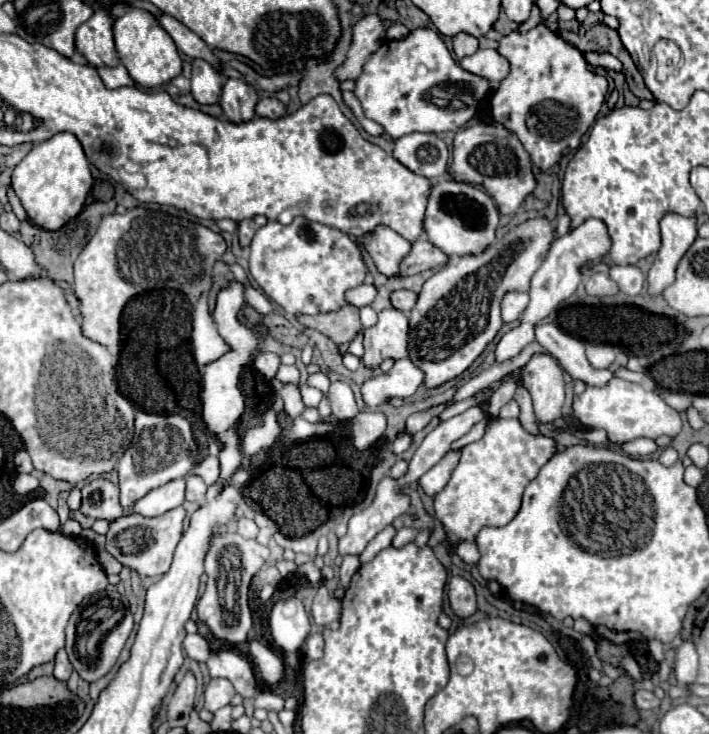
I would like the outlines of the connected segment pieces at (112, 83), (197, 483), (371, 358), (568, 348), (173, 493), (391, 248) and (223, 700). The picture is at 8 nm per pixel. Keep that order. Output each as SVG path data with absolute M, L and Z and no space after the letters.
M115 65L115 67L99 67L97 73L101 75L105 87L109 87L109 89L133 85L133 79L129 77L129 73L127 73L127 69L125 69L123 65Z
M193 475L187 477L187 499L189 501L197 501L197 503L205 501L205 491L207 491L207 485L201 477L193 477Z
M395 307L383 309L379 313L377 325L363 331L365 333L365 355L363 361L375 369L385 359L403 359L407 351L409 319L403 311Z
M539 323L535 327L535 341L541 347L545 347L573 379L581 379L587 385L601 387L613 377L609 369L601 369L601 371L593 369L585 357L583 341L573 339L571 335L565 335L553 323Z
M177 479L177 481L169 481L163 487L149 491L149 495L133 503L133 507L125 511L125 515L137 513L143 517L157 517L157 515L167 513L171 507L181 505L183 501L185 501L185 479Z
M377 225L371 235L357 237L355 243L371 255L377 269L387 277L397 277L399 261L411 249L411 243L405 237L397 235L391 227L385 225Z
M211 679L209 685L205 687L205 709L215 713L217 709L229 705L233 695L235 695L233 683L229 683L227 679Z

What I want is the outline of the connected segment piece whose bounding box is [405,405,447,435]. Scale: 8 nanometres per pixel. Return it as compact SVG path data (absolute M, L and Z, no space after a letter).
M439 405L439 407L433 407L433 409L425 411L425 413L415 413L415 415L407 417L407 421L405 421L405 431L411 433L411 435L415 435L415 433L421 431L435 415L439 415L445 407L447 407L447 405Z

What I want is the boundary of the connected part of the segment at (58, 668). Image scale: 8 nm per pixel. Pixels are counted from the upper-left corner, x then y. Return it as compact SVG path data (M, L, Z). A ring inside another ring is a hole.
M61 649L61 651L57 653L55 663L57 663L57 665L55 665L53 675L55 675L59 681L67 681L69 675L71 675L71 671L73 671L73 667L71 667L71 663L69 663L69 659L67 659L67 651L65 651L65 649Z

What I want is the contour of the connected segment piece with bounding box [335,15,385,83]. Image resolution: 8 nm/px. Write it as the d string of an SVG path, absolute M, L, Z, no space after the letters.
M369 15L355 23L351 47L347 51L343 65L335 69L335 79L341 83L347 79L357 79L361 75L363 65L377 51L377 47L381 47L381 43L385 43L385 27L381 17Z

